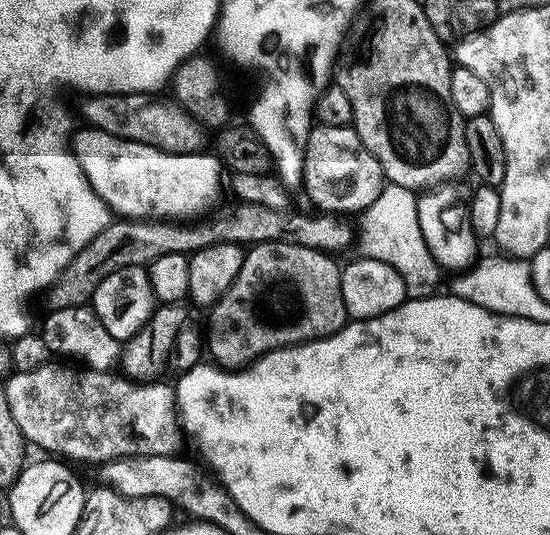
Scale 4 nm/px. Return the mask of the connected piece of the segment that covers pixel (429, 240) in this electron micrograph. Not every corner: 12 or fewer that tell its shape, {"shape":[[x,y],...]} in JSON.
{"shape":[[446,181],[417,195],[419,229],[436,266],[478,258],[470,188]]}

